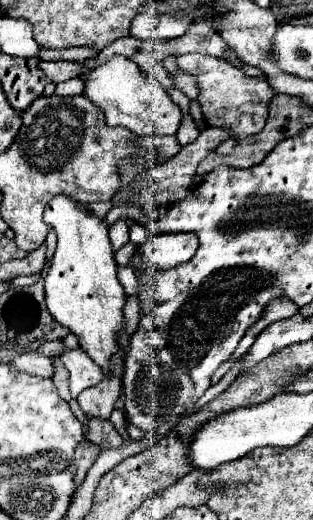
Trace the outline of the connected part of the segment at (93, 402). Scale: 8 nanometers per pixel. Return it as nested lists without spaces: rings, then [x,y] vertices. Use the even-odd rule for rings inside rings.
[[[119,352],[113,360],[111,360],[111,368],[115,370],[115,374],[107,380],[103,380],[101,384],[87,388],[83,394],[79,394],[77,402],[81,406],[81,410],[87,416],[93,418],[101,418],[107,420],[121,396],[121,374],[123,374],[123,352]]]

